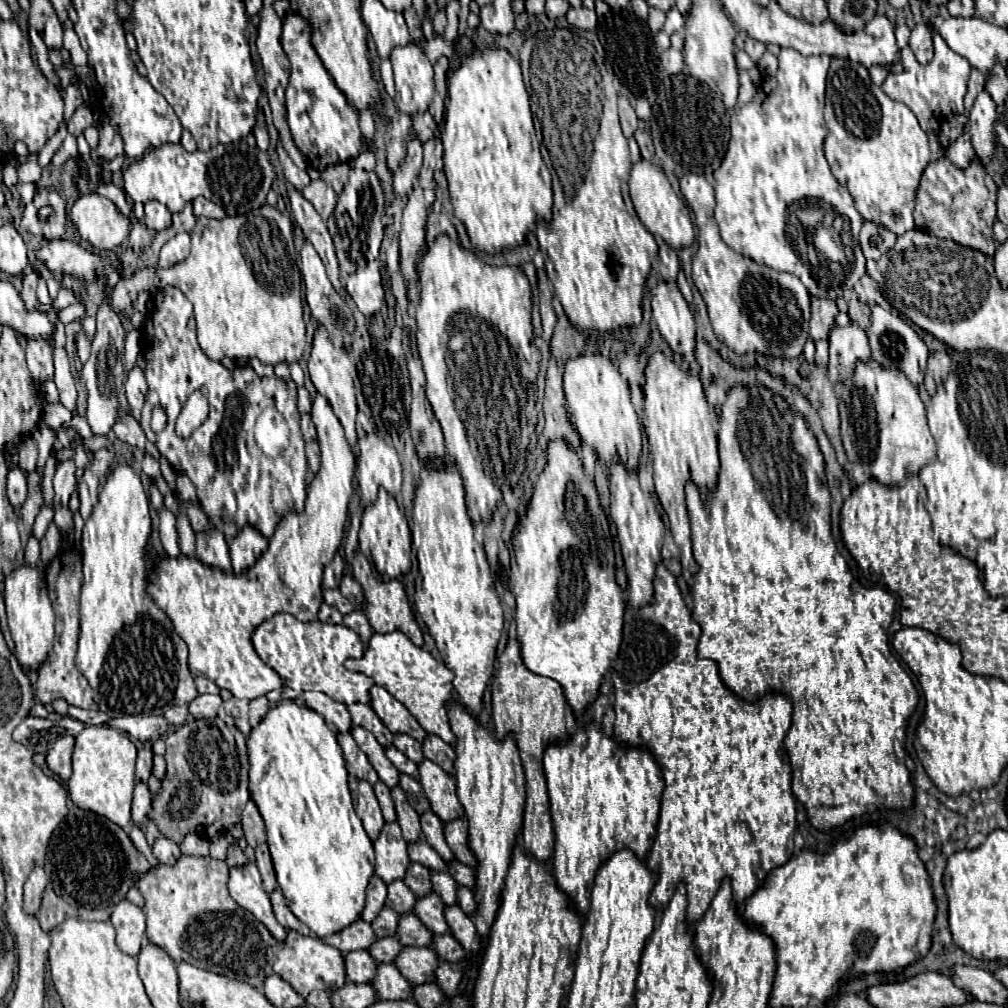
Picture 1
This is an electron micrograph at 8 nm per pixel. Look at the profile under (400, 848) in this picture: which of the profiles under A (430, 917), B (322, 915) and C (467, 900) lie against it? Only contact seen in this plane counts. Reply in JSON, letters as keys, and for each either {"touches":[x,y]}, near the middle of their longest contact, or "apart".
{"A":"apart","B":{"touches":[374,858]},"C":"apart"}

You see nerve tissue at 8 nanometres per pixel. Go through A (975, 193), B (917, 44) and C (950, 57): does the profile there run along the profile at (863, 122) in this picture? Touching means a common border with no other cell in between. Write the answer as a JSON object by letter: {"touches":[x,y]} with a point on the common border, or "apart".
{"A":{"touches":[916,195]},"B":"apart","C":{"touches":[906,106]}}

